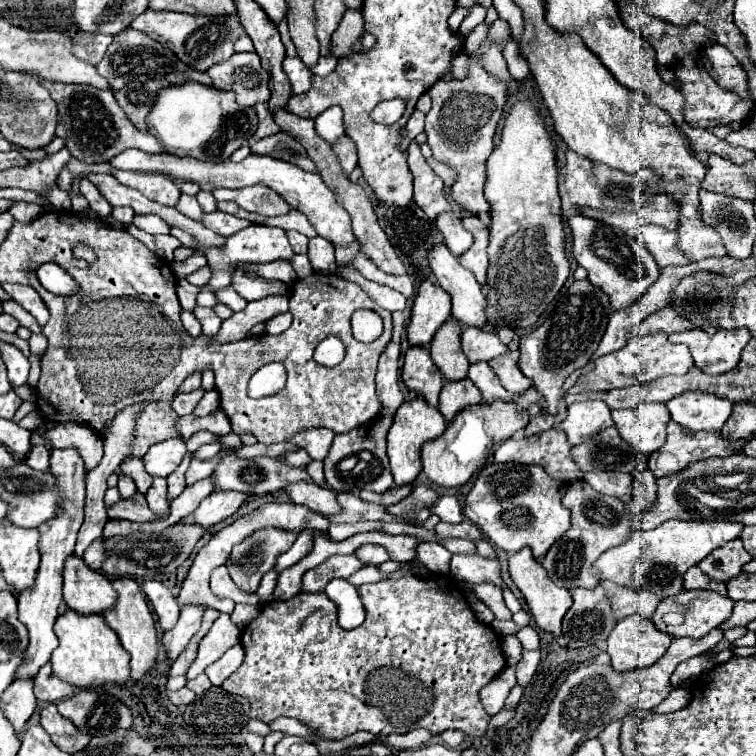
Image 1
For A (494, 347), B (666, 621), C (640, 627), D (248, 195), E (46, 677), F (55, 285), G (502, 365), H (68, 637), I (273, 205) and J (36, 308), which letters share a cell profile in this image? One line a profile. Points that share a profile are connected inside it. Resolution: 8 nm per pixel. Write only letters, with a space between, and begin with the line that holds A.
A
B
C
D I
E
F
G
H
J

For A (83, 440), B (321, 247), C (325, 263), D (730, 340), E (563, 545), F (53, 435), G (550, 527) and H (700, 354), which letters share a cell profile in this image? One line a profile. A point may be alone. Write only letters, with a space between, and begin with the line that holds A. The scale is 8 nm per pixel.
A F
B C
D H
E
G

